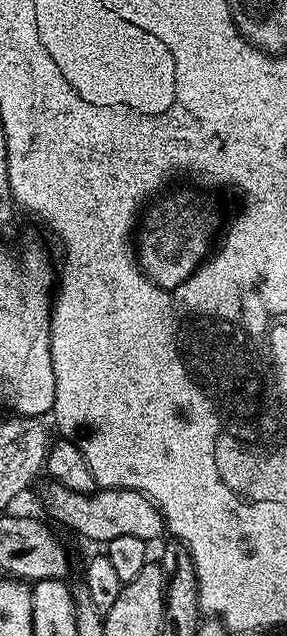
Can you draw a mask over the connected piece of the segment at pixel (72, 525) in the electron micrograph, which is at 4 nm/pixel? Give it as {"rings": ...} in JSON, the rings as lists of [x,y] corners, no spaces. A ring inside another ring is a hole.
{"rings":[[[48,478],[47,483],[39,487],[39,499],[43,507],[63,527],[76,531],[83,539],[92,539],[99,545],[113,541],[113,537],[138,537],[148,543],[163,535],[165,524],[160,512],[150,499],[139,491],[130,491],[124,487],[105,487],[91,494],[77,493],[56,479]]]}

